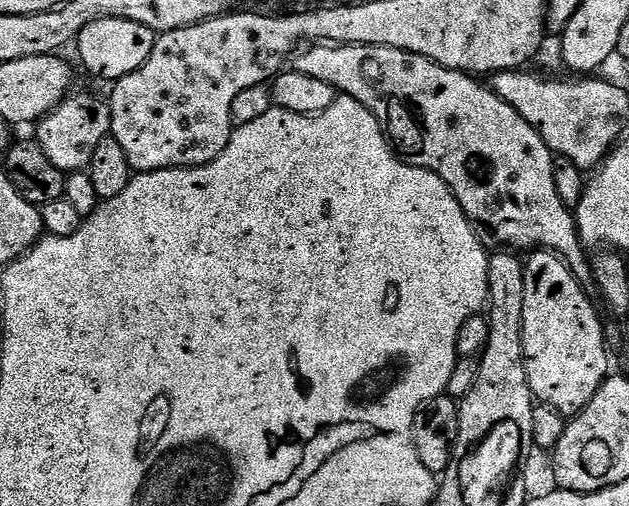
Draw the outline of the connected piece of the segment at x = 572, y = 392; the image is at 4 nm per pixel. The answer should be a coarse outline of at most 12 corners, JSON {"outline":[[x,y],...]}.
{"outline":[[524,260],[530,393],[573,418],[611,375],[602,320],[565,260]]}

